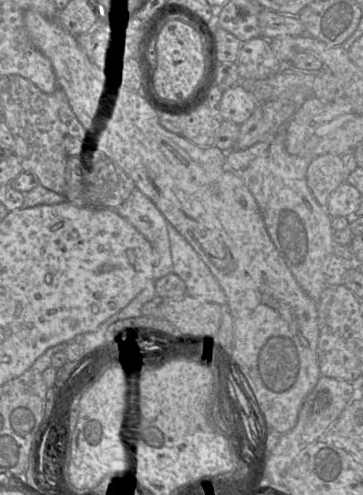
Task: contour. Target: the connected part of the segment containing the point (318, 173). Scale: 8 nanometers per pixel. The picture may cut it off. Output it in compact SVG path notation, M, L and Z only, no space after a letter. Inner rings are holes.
M325 154L314 158L306 180L316 201L326 207L331 193L346 180L342 156Z

